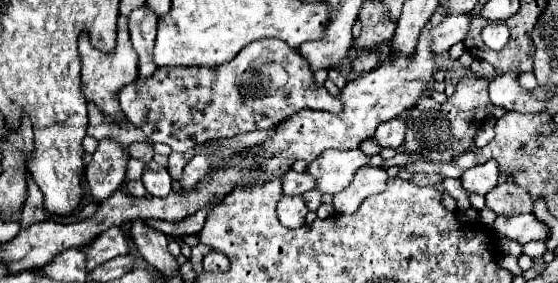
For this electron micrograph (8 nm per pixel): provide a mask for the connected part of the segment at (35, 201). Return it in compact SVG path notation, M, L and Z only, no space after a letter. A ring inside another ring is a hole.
M27 172L27 200L23 204L23 212L21 212L21 228L31 226L33 222L41 222L47 220L45 208L43 208L43 194L39 190L39 186L35 184L33 176Z

